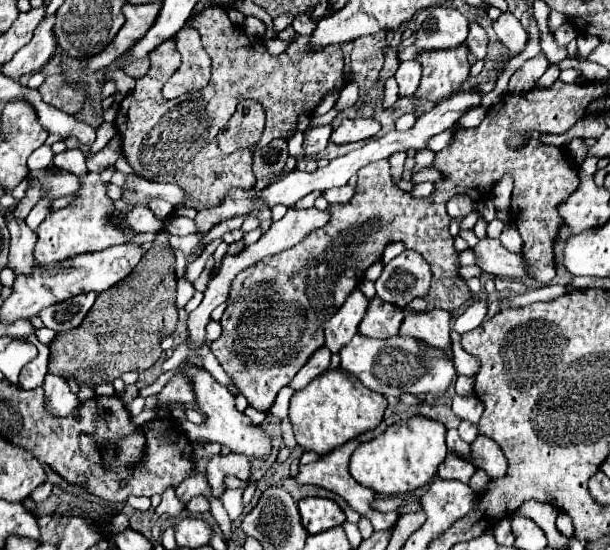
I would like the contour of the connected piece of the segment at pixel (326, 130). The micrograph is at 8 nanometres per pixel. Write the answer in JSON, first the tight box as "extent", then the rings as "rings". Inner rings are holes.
{"extent":[303,126,333,158],"rings":[[[317,126],[313,130],[307,130],[305,132],[305,140],[303,140],[303,154],[307,158],[313,158],[319,152],[323,152],[325,146],[329,144],[331,132],[333,132],[331,126]]]}

